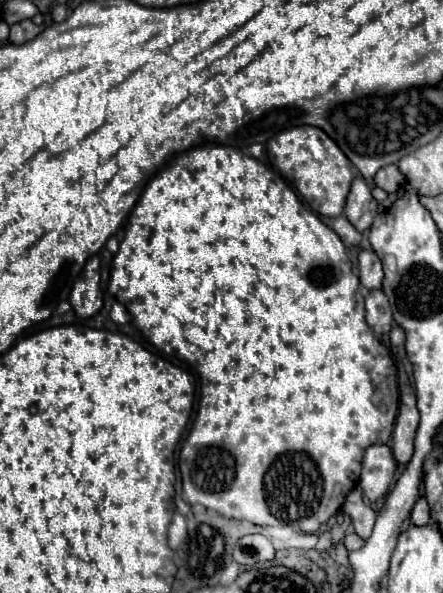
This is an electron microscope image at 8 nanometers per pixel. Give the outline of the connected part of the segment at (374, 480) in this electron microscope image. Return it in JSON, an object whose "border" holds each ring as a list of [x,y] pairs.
{"border":[[[373,444],[365,450],[359,484],[371,502],[387,495],[396,470],[397,464],[389,446]]]}

